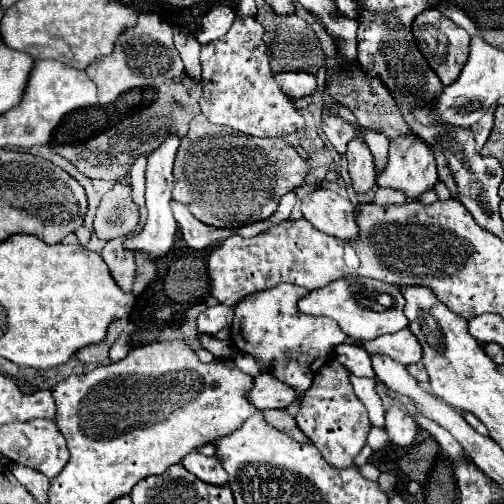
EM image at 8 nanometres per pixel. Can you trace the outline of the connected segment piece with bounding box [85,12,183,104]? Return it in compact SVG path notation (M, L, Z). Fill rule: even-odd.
M141 12L137 24L119 34L115 42L115 50L109 56L89 64L85 72L97 86L99 102L109 104L125 90L143 88L143 86L155 88L163 80L179 78L183 74L183 62L173 44L173 28L159 14Z

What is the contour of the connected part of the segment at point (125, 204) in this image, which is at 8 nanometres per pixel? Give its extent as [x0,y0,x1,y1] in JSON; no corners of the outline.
[93,180,139,240]

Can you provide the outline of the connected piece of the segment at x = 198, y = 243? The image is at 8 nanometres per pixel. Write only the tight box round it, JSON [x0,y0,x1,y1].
[171,202,233,250]

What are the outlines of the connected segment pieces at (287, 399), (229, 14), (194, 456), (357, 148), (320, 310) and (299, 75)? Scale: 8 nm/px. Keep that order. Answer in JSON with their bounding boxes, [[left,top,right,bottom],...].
[[249,374,297,408],[197,4,235,46],[181,450,227,486],[347,140,375,194],[297,276,407,340],[275,72,317,98]]

